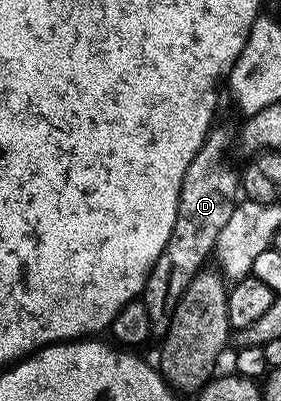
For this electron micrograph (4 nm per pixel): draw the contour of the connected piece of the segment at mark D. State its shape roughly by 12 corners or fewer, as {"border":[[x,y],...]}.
{"border":[[229,135],[187,165],[175,229],[145,282],[152,334],[216,252],[239,202]]}

